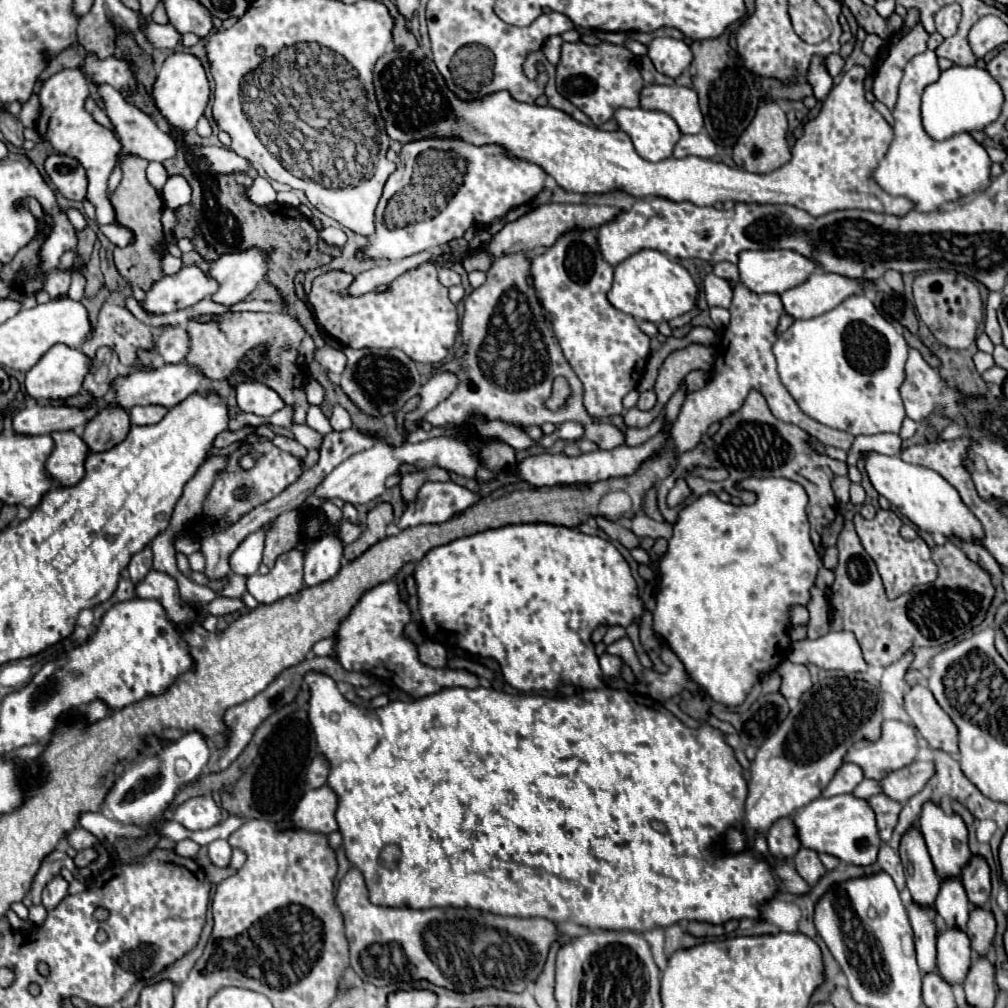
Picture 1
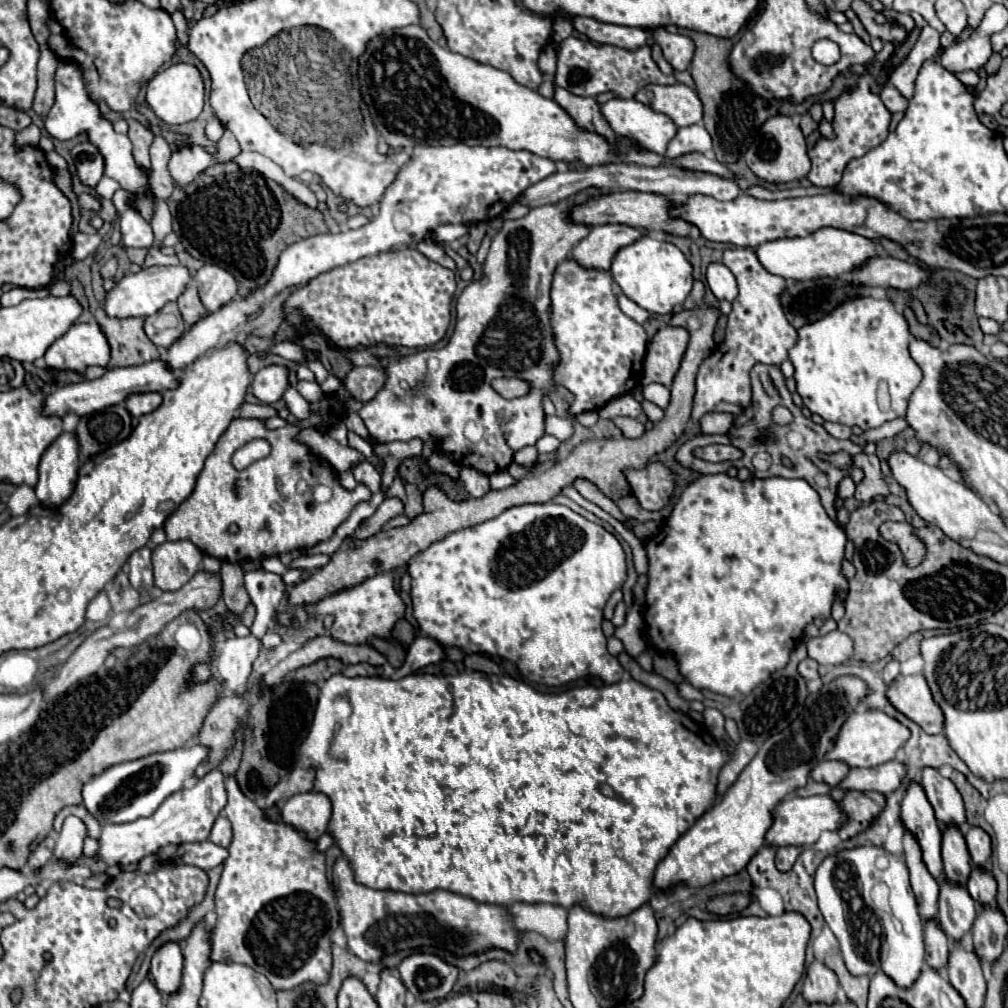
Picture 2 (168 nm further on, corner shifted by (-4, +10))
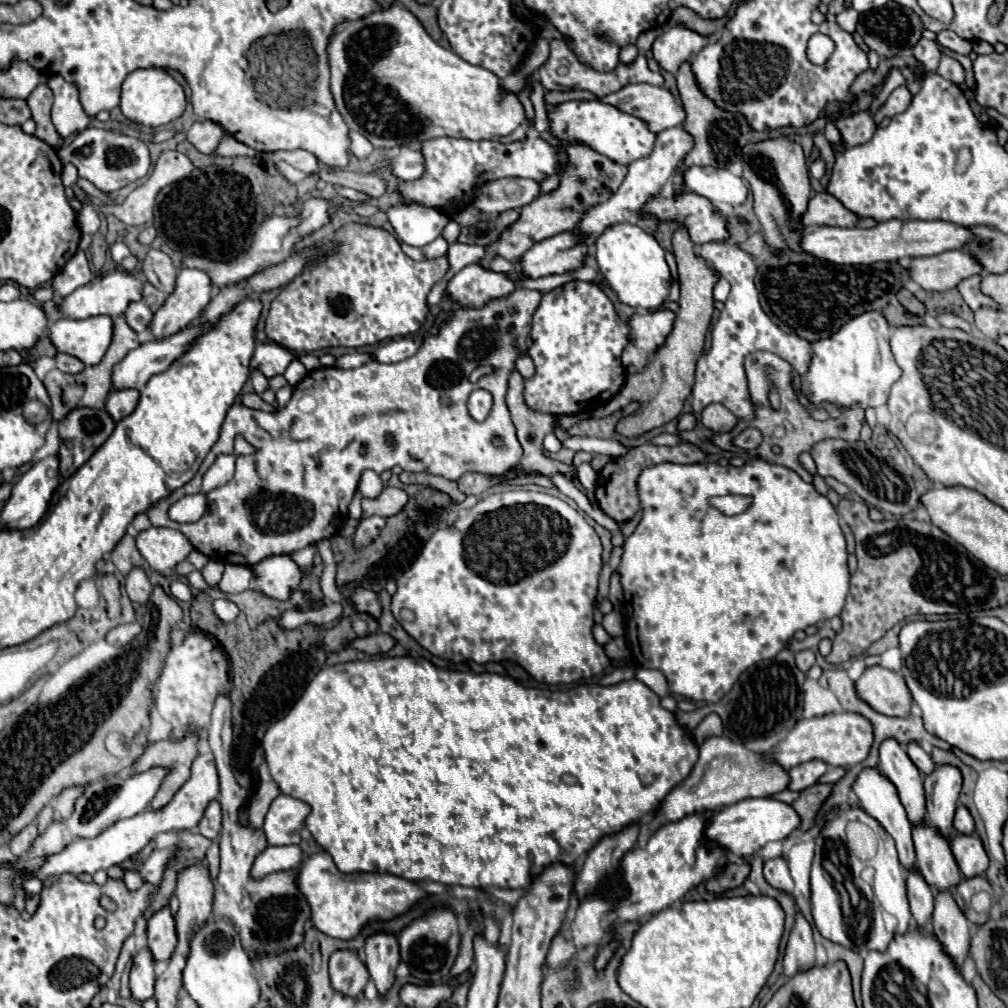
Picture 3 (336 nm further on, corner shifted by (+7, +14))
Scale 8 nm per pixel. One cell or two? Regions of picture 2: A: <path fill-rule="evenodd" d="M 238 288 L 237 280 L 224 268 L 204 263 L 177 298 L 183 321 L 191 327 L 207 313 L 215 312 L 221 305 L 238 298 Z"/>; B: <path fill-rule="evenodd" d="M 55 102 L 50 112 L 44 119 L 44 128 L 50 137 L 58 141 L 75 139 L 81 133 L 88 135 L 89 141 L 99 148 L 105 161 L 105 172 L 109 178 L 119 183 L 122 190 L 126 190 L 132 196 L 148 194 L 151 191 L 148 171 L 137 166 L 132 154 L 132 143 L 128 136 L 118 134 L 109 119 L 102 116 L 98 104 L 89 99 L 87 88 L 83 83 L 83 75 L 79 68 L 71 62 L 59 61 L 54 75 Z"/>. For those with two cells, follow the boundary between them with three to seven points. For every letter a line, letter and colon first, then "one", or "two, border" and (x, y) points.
A: two, border (191, 282), (197, 288), (201, 305), (208, 312)
B: one

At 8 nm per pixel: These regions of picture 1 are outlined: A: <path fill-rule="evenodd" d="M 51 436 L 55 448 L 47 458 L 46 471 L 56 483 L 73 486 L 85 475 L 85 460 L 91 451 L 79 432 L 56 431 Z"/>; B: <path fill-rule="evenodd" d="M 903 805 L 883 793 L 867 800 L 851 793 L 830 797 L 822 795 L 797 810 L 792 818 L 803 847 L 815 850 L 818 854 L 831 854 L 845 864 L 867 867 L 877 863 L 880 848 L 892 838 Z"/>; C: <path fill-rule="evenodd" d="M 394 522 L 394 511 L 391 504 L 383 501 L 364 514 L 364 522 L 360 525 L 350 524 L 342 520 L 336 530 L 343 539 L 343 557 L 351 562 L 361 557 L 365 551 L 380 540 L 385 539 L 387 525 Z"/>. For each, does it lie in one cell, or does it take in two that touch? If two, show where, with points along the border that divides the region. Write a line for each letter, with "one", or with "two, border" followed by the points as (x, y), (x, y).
A: one
B: two, border (867, 800), (875, 814), (877, 829), (884, 842)
C: two, border (364, 521), (365, 527), (362, 532), (353, 541), (344, 545)

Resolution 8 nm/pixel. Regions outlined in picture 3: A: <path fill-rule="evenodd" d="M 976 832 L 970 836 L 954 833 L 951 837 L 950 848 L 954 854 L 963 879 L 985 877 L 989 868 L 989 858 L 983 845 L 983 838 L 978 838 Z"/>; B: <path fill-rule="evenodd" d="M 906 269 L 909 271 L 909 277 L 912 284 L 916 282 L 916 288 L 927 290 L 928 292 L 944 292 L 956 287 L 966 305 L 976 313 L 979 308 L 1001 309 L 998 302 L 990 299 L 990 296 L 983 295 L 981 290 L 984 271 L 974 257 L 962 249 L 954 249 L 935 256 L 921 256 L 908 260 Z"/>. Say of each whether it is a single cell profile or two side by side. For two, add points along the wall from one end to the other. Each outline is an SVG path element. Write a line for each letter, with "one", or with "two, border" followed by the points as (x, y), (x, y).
A: one
B: two, border (983, 273), (978, 272), (970, 275), (954, 286)

